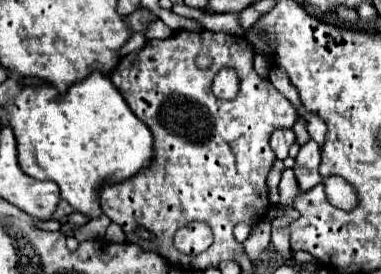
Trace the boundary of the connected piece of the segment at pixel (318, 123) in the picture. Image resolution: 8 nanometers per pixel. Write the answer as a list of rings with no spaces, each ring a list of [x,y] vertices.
[[[301,107],[299,117],[307,121],[307,131],[309,131],[311,139],[313,139],[313,141],[317,141],[319,145],[323,145],[323,143],[325,143],[325,135],[327,135],[327,125],[325,125],[317,115],[309,113],[305,107]]]

